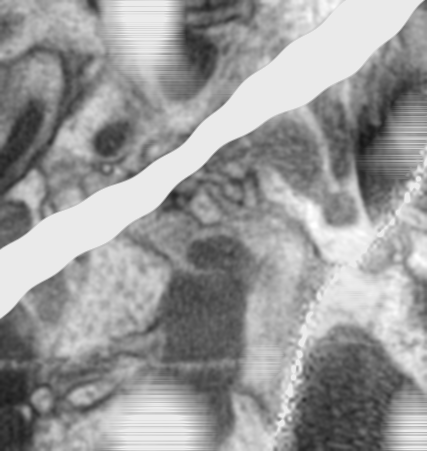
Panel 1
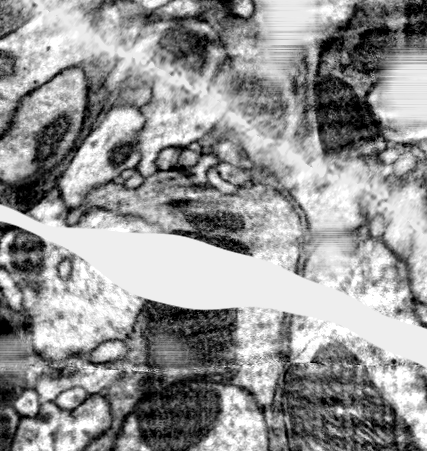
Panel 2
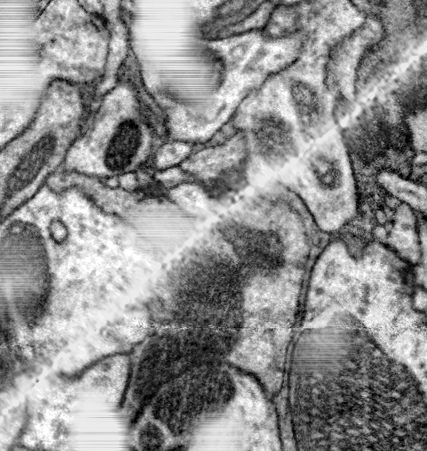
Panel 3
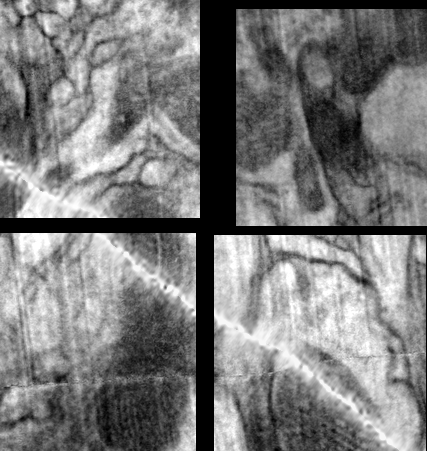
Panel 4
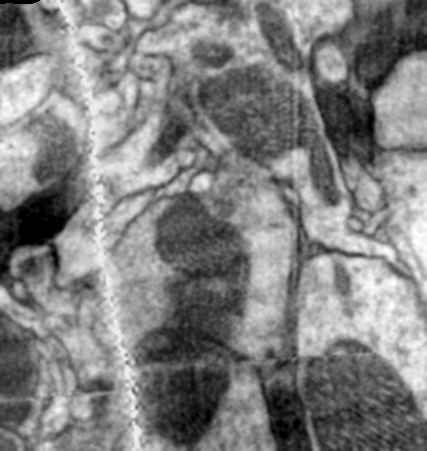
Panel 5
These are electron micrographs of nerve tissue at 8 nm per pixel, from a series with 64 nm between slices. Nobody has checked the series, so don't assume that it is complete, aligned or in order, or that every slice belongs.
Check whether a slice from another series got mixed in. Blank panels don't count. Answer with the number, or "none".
none

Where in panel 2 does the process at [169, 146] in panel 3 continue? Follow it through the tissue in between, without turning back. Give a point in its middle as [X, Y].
[166, 162]

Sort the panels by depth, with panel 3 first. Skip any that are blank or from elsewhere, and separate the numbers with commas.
3, 1, 2, 4, 5

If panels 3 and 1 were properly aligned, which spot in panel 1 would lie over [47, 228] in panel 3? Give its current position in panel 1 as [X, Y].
[37, 209]

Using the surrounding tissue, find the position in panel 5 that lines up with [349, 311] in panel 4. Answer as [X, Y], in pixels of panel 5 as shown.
[389, 305]

